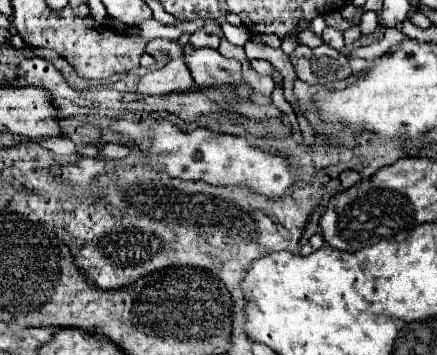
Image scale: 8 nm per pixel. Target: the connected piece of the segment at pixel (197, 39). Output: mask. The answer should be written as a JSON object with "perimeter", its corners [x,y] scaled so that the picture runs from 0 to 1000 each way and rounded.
{"perimeter":[[[465,82],[460,87],[446,87],[432,110],[437,132],[501,132],[501,104],[497,99],[474,99]]]}

